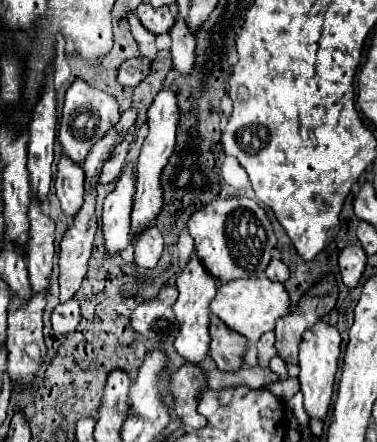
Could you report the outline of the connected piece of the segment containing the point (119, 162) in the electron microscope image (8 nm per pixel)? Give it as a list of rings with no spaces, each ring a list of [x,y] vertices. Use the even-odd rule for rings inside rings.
[[[121,141],[115,151],[111,153],[111,157],[105,161],[103,165],[103,171],[101,171],[101,177],[99,177],[99,183],[111,183],[115,181],[119,175],[121,175],[121,169],[125,165],[125,157],[127,157],[127,151],[129,151],[129,141]]]

